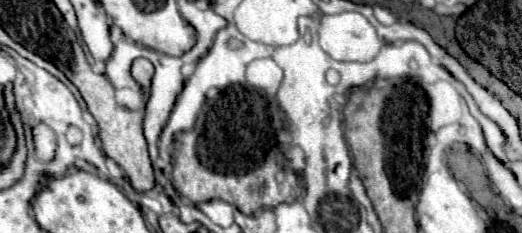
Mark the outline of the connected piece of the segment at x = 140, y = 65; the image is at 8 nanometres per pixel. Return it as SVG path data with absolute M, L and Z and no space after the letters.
M146 58L134 60L134 64L132 64L132 76L134 76L134 80L136 80L144 90L150 88L152 74L154 74L154 66L152 66L150 60L146 60Z

